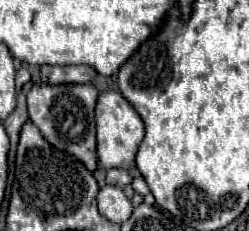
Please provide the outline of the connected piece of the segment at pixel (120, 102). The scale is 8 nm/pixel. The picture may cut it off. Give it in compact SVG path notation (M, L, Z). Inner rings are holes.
M106 90L96 102L96 140L99 169L134 168L138 144L144 138L144 124L138 112L122 96L120 90Z

